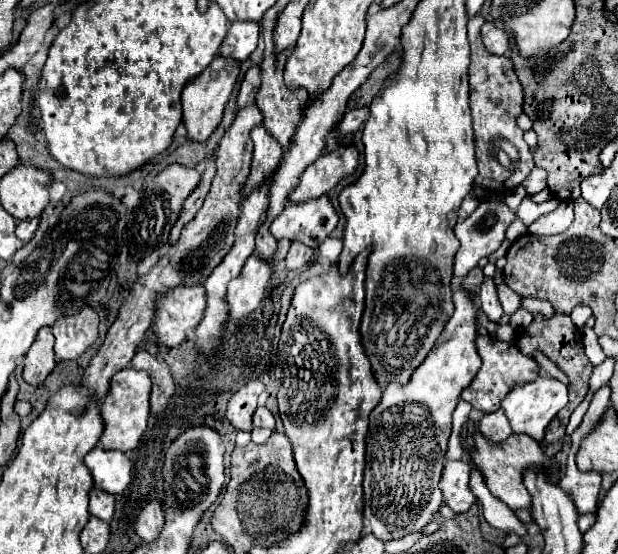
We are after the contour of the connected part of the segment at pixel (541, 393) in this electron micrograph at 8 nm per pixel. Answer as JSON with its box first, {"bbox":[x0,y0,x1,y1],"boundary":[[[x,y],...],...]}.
{"bbox":[501,375,567,441],"boundary":[[[539,375],[535,381],[523,383],[523,385],[515,385],[507,397],[503,399],[501,407],[507,413],[507,419],[511,423],[513,433],[525,433],[529,437],[533,437],[535,441],[541,441],[545,435],[547,425],[551,423],[551,419],[559,413],[559,409],[563,409],[567,405],[567,385],[563,385],[559,379],[553,377],[545,377]]]}

